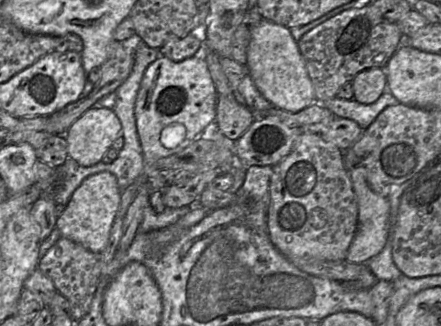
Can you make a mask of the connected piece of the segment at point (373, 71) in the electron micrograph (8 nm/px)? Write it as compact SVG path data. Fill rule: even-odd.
M367 68L359 72L352 80L353 98L362 104L376 102L387 89L385 68Z

